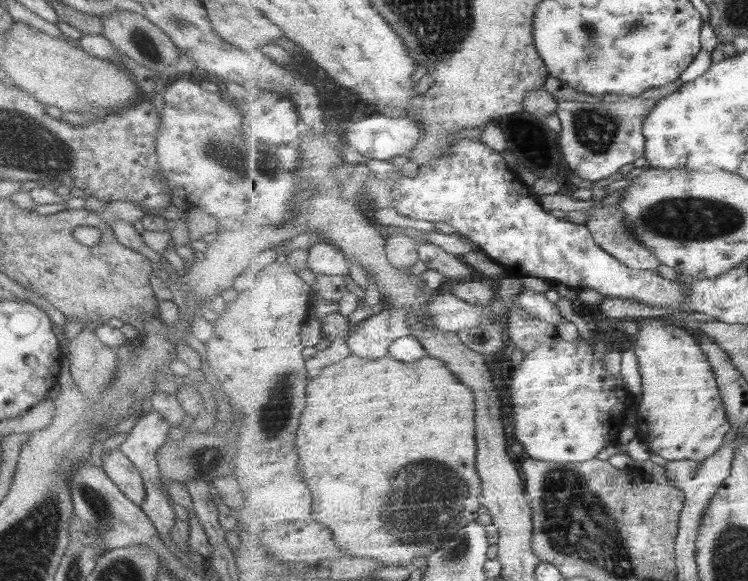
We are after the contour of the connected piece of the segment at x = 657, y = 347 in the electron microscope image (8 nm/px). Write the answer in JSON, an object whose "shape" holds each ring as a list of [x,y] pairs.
{"shape":[[[657,318],[639,321],[640,332],[630,341],[637,344],[636,353],[644,375],[644,398],[639,405],[641,421],[638,436],[651,451],[668,461],[698,460],[714,456],[732,430],[718,373],[693,331]]]}

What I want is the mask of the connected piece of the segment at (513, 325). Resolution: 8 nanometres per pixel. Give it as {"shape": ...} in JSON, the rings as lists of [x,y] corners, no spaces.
{"shape":[[[516,304],[507,314],[507,331],[516,348],[519,347],[526,355],[544,344],[562,340],[556,325],[528,314],[520,304]]]}

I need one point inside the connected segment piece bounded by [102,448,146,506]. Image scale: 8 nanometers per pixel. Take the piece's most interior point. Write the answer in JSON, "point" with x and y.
{"point":[121,471]}

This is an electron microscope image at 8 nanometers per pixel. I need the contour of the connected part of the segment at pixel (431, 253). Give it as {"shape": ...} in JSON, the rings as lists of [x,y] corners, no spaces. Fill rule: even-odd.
{"shape":[[[424,240],[420,243],[420,246],[420,259],[426,262],[430,269],[442,273],[445,278],[452,278],[458,283],[478,280],[474,270],[468,263],[449,254],[438,244],[432,244],[432,242]]]}

